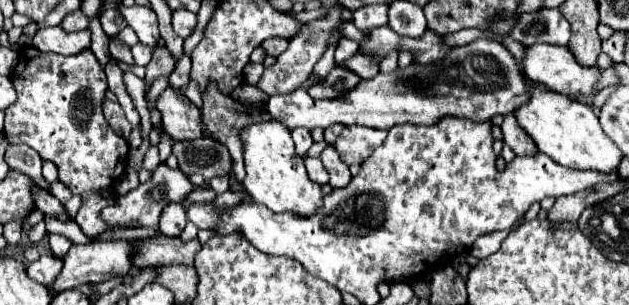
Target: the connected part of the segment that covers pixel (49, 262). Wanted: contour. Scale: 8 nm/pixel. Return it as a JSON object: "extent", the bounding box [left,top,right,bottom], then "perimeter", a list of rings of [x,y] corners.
{"extent":[27,255,63,289],"perimeter":[[[42,255],[39,261],[29,263],[27,273],[29,273],[35,281],[39,281],[39,283],[43,283],[47,289],[51,289],[49,285],[57,279],[57,275],[59,275],[62,266],[63,260],[51,255]]]}

